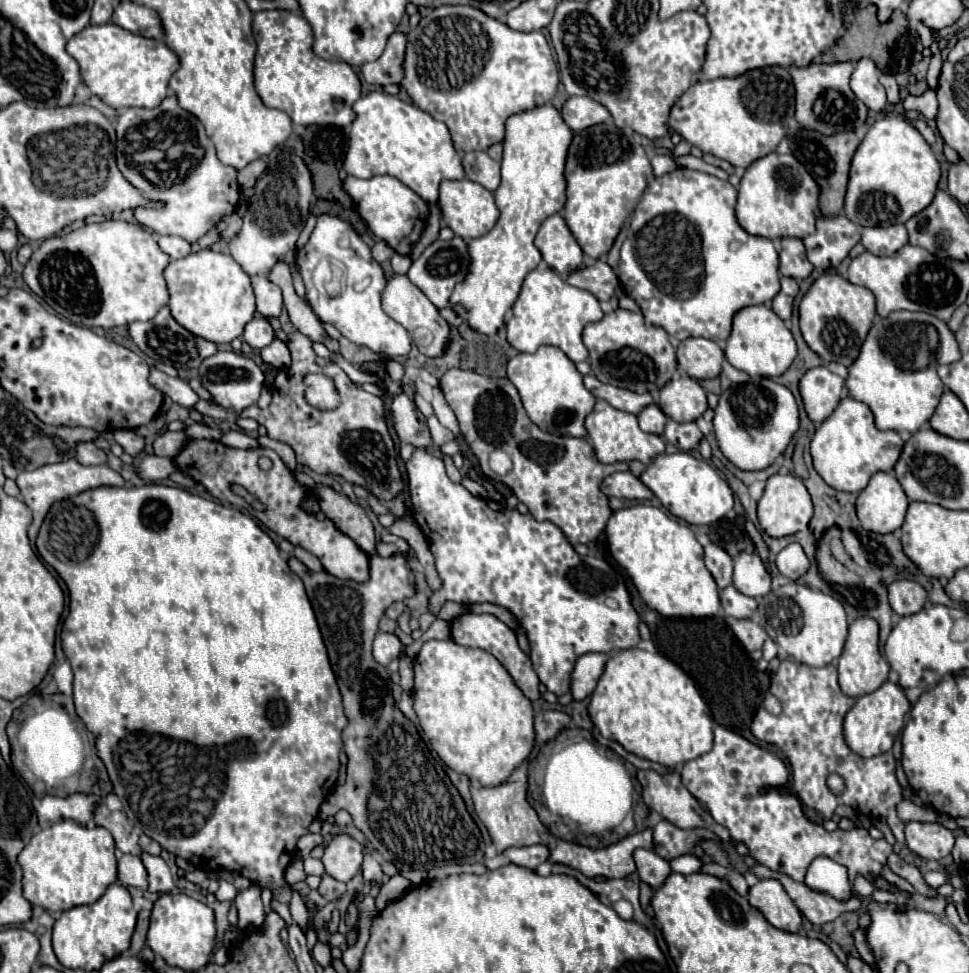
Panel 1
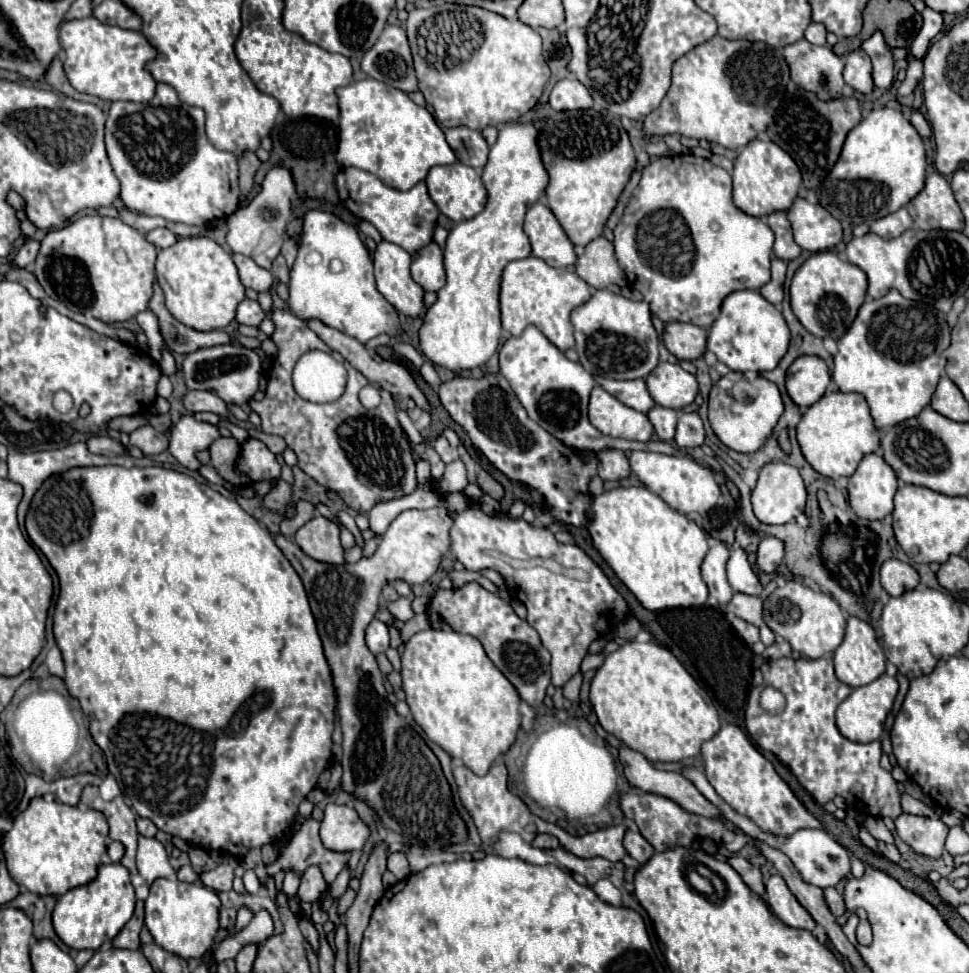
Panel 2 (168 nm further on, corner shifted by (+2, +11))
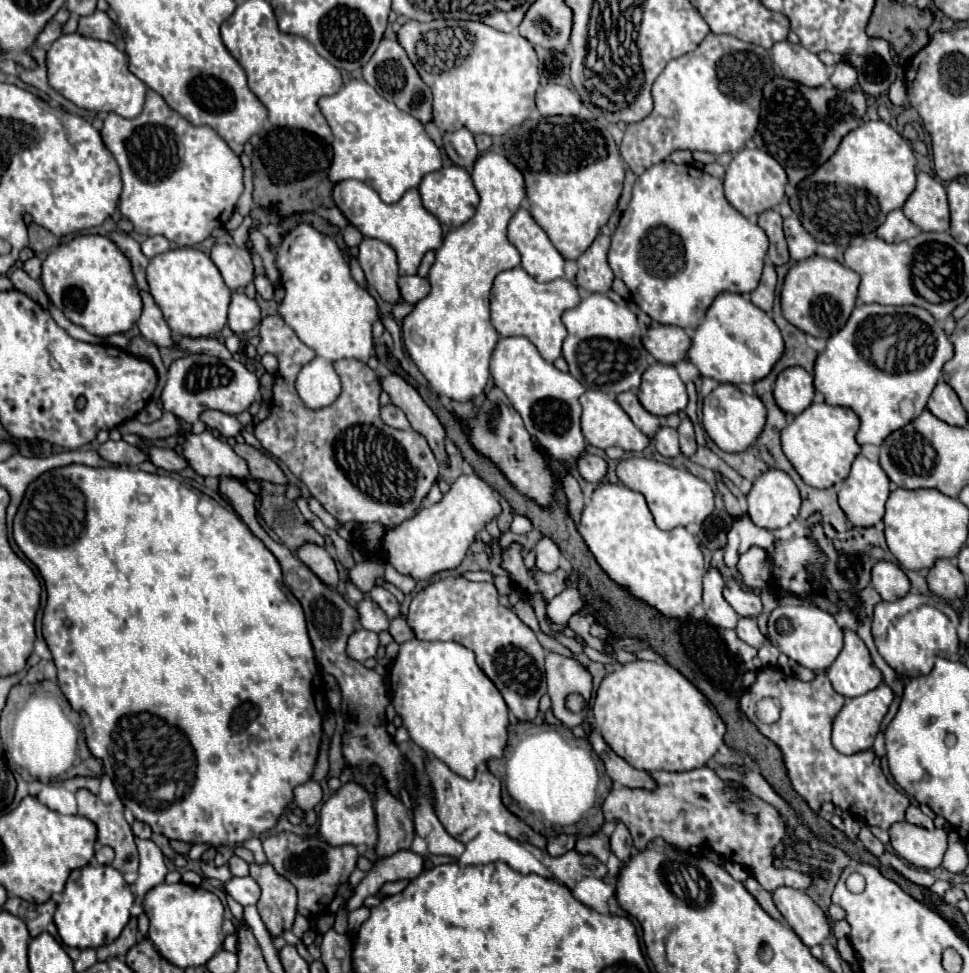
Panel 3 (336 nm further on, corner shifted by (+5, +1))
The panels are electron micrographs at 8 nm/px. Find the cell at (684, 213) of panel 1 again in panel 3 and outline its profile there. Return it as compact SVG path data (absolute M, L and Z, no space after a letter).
M662 161L654 167L650 167L648 171L644 171L636 183L634 183L634 193L632 193L632 201L628 205L628 209L622 213L622 219L620 219L620 225L618 229L614 231L614 245L610 247L608 251L608 265L610 269L614 271L614 277L622 279L632 295L632 299L640 305L640 309L650 315L650 319L654 319L654 323L660 323L660 325L676 325L676 327L682 327L684 331L692 333L702 321L704 321L704 315L708 311L708 307L712 305L712 301L720 295L720 293L740 293L740 295L748 295L756 289L756 283L760 281L760 275L762 275L762 265L764 265L764 257L766 257L766 251L768 251L768 237L764 235L764 231L750 219L746 219L744 215L740 215L724 197L724 187L722 187L722 179L716 179L708 173L704 173L702 169L698 167L692 167L692 165L676 165L672 161Z

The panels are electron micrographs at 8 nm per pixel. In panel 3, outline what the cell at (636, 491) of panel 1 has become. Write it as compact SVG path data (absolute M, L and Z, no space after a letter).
M592 453L582 455L576 461L576 465L578 465L578 473L590 483L600 483L606 477L606 471L608 471L606 461L602 457L598 457L598 455L592 455Z

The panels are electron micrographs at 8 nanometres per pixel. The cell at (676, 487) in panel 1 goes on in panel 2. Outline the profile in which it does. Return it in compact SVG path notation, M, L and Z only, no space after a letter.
M633 451L629 457L631 471L639 477L639 481L655 495L659 495L671 509L679 513L707 513L711 507L715 507L721 491L713 477L713 473L705 467L701 467L693 457L689 455L663 455L663 453L651 453L651 451Z

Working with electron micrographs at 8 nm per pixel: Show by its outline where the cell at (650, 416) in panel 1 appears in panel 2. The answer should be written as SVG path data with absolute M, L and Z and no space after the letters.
M655 405L649 413L647 413L649 421L655 427L655 433L661 441L671 441L675 437L675 429L677 429L677 411L675 409L667 409L661 405Z

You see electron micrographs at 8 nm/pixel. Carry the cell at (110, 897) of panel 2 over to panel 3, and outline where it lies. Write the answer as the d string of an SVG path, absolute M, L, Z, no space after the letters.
M86 865L82 869L76 869L68 877L62 901L56 907L54 923L58 927L58 935L64 945L76 949L88 949L88 947L98 949L102 945L108 945L126 927L132 903L134 895L130 891L130 885L126 885L122 873L116 871L114 867Z

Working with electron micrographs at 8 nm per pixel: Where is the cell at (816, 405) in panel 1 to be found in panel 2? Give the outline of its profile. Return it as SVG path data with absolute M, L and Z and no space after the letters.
M803 355L797 357L787 369L785 387L789 397L799 407L811 407L819 397L823 397L827 385L831 381L829 367L821 357Z

